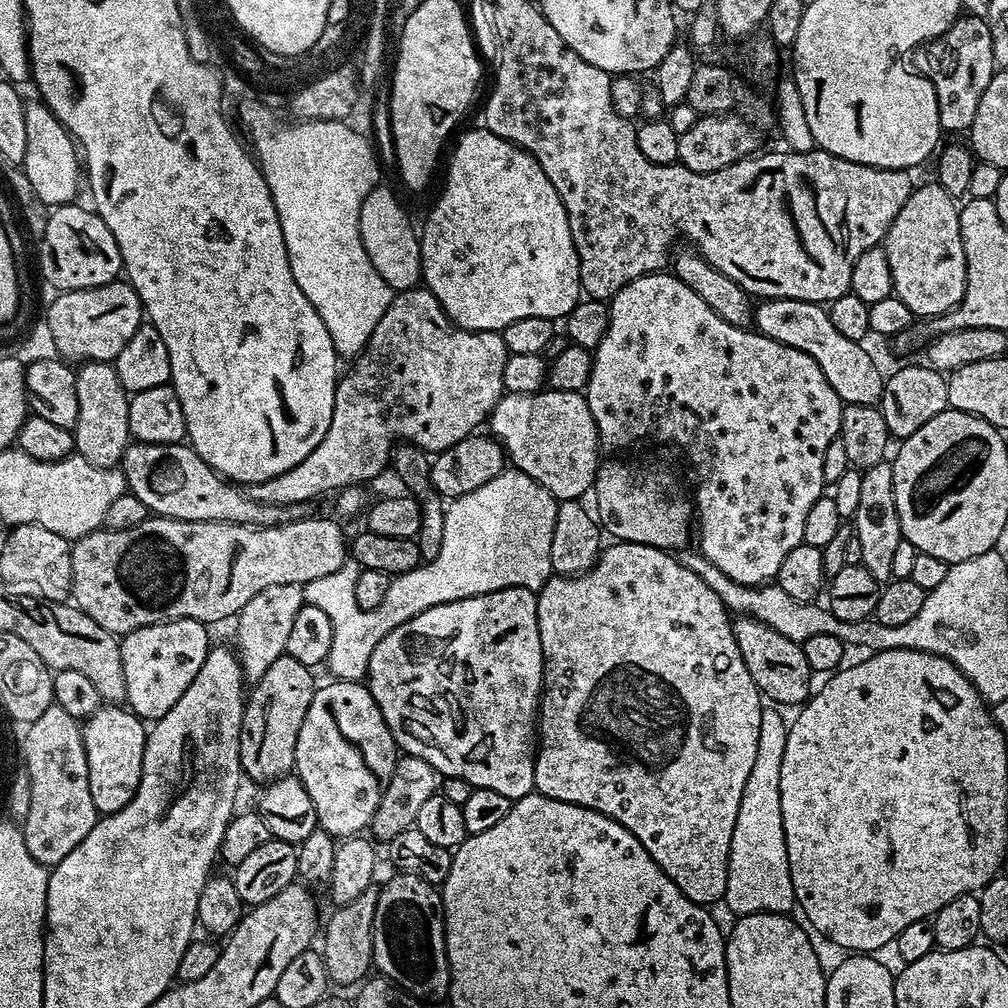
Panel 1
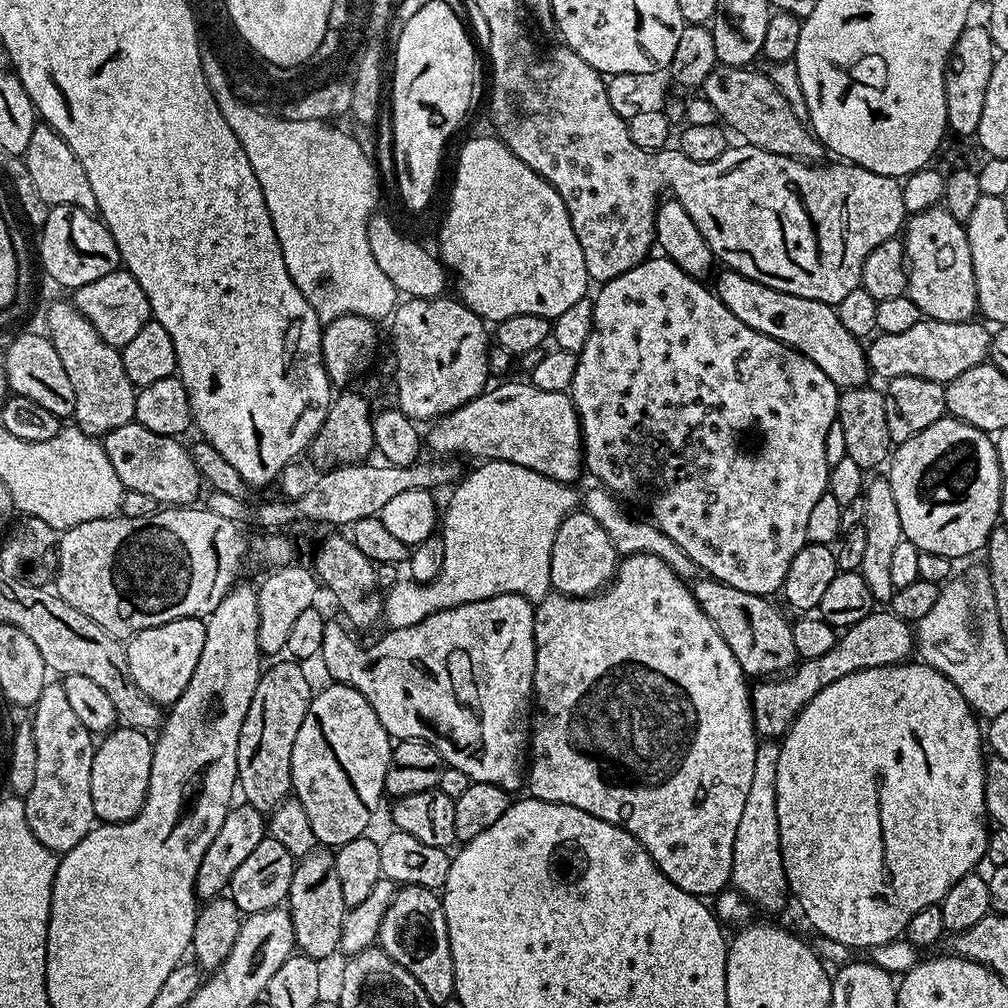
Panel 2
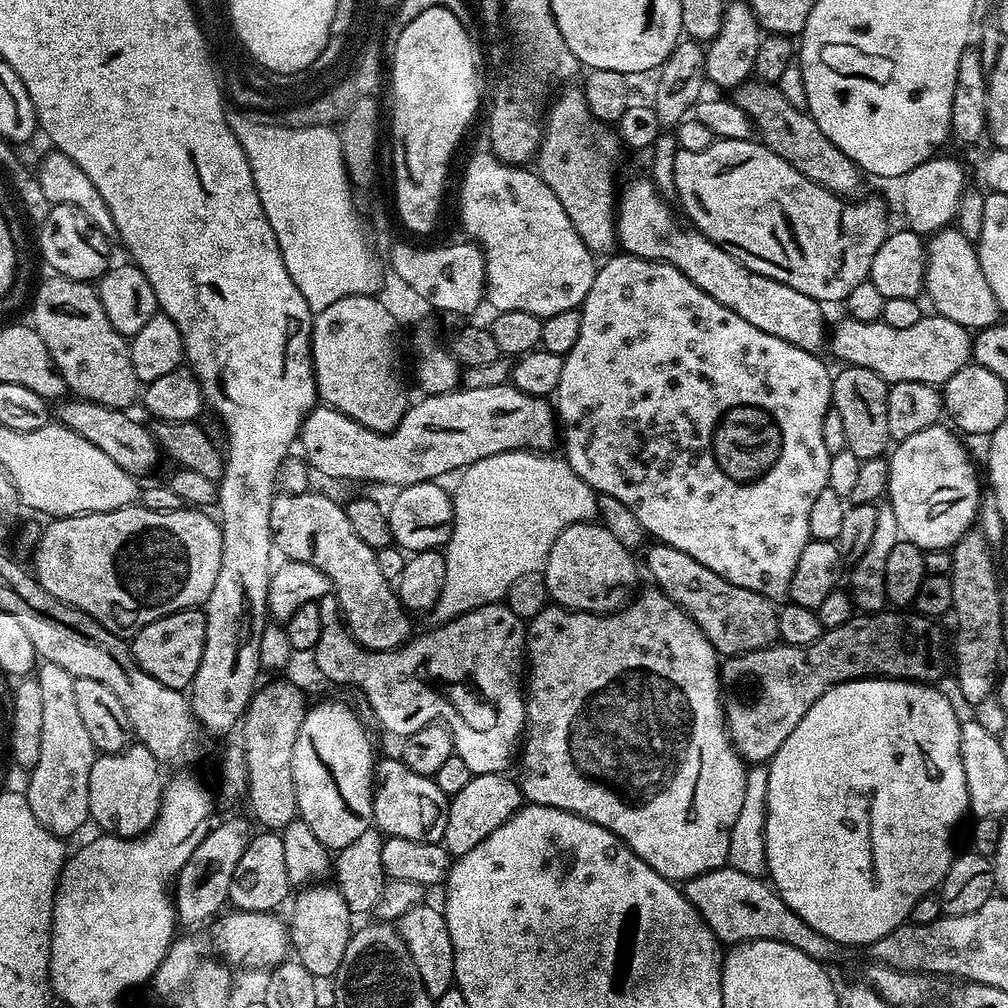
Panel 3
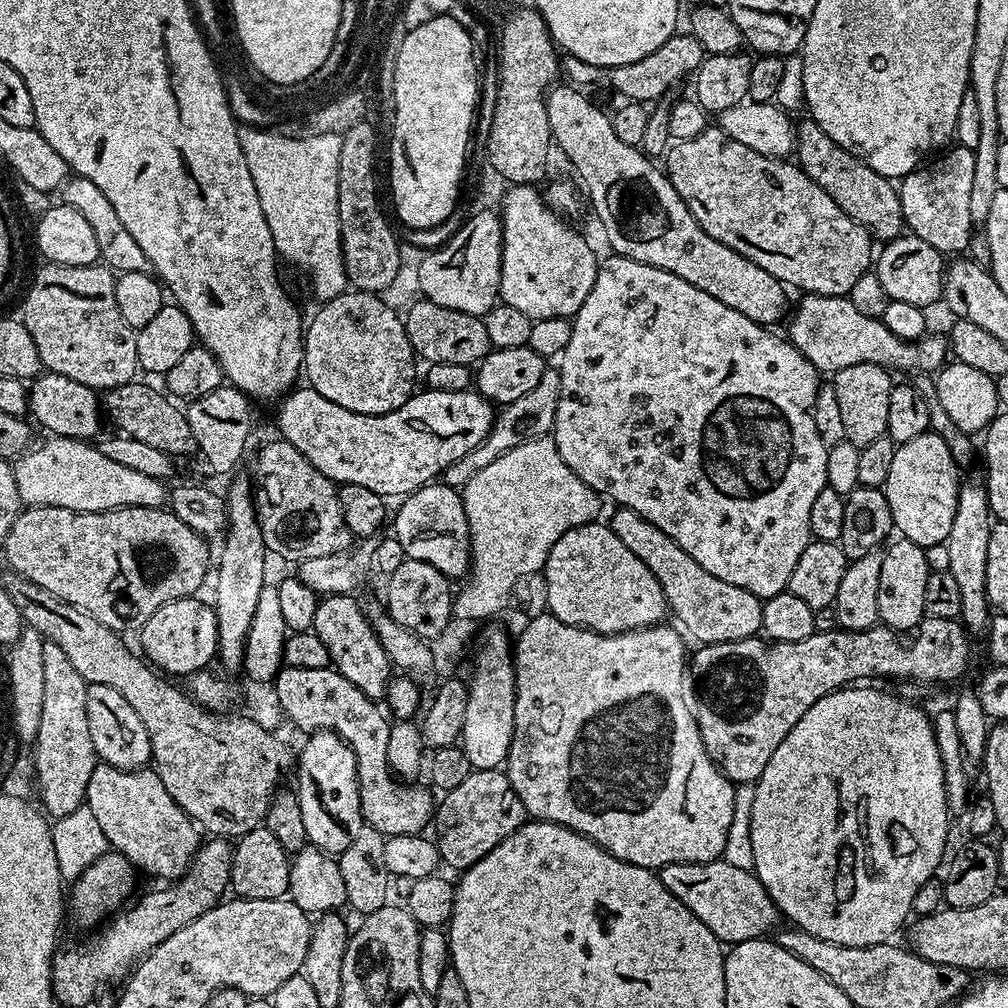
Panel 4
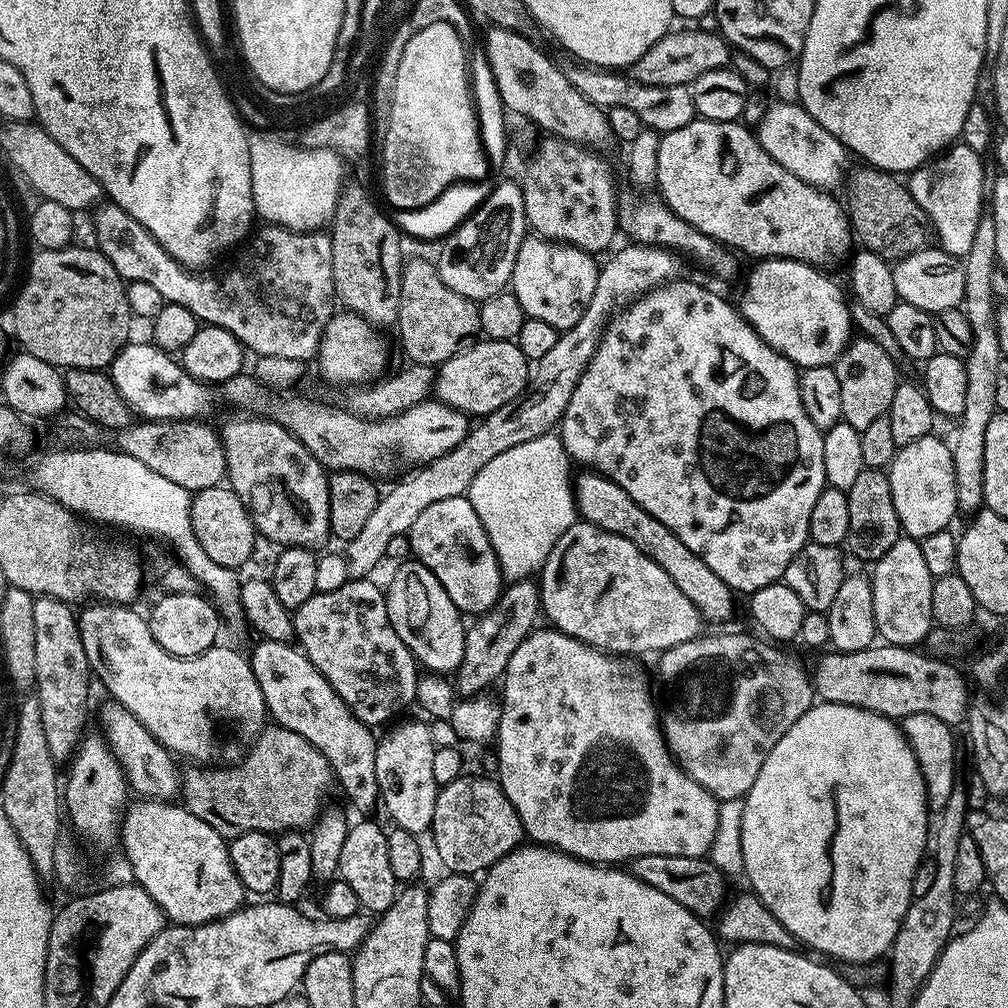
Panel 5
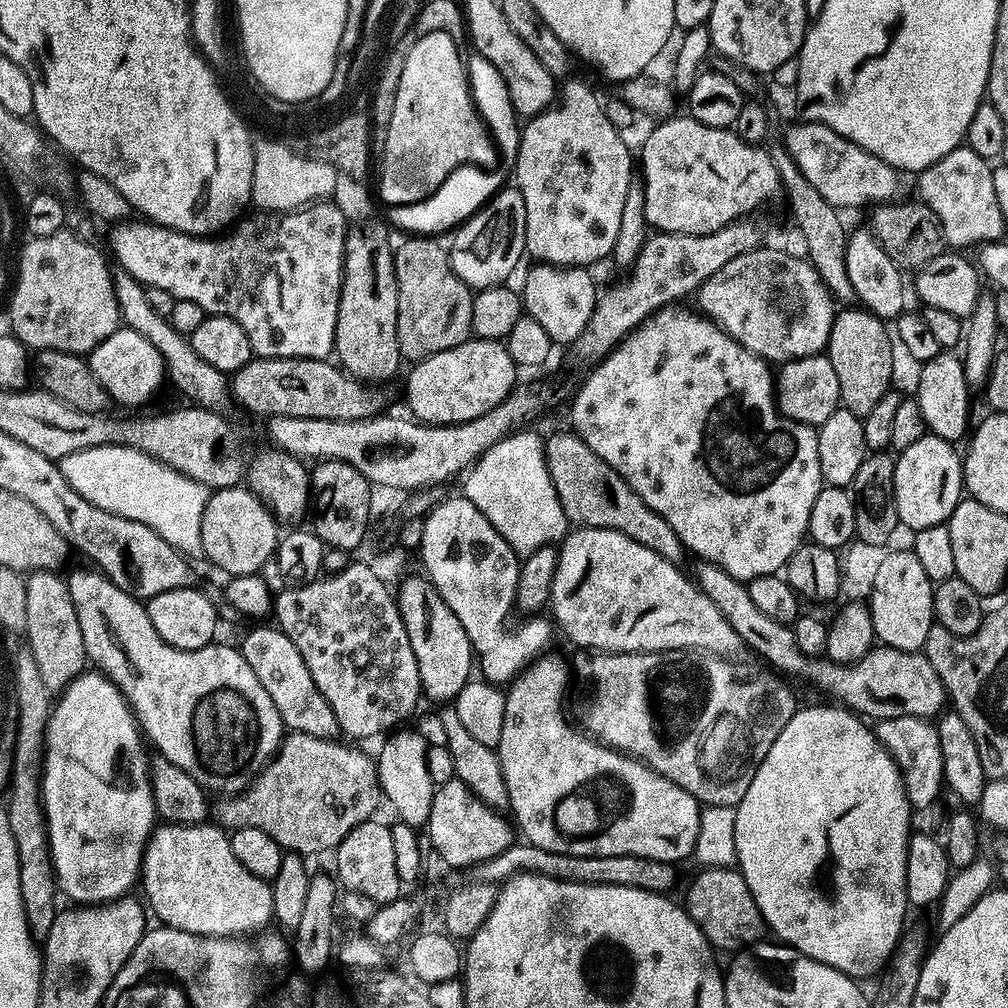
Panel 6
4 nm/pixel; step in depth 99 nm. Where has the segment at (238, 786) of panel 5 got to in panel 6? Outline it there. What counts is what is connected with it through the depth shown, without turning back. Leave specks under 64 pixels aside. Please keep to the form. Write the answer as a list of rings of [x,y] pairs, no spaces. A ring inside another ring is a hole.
[[[289,731],[284,739],[280,741],[280,749],[276,751],[275,756],[269,760],[267,766],[258,773],[255,780],[248,785],[242,792],[237,792],[231,798],[224,798],[220,805],[215,805],[214,816],[217,821],[225,829],[235,830],[238,828],[253,828],[254,830],[263,830],[265,834],[270,834],[270,838],[274,838],[274,842],[278,842],[280,847],[287,850],[289,853],[305,858],[316,856],[319,852],[331,853],[342,842],[342,838],[346,838],[346,834],[350,834],[350,830],[354,830],[354,826],[358,826],[362,822],[373,819],[377,815],[376,812],[382,805],[382,795],[379,786],[379,776],[376,773],[376,761],[370,755],[367,756],[360,748],[351,748],[351,743],[339,744],[339,739],[333,738],[327,740],[326,738],[314,738],[314,734],[302,734],[301,732]]]

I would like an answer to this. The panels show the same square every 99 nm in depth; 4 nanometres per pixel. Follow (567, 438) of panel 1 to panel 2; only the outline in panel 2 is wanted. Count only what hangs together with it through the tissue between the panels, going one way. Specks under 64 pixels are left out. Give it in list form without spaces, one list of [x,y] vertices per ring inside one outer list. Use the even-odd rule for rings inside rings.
[[[500,382],[495,386],[489,387],[478,398],[474,398],[470,402],[466,402],[461,408],[455,408],[452,412],[447,412],[445,416],[439,417],[431,425],[432,428],[428,434],[426,432],[426,444],[438,452],[441,457],[452,458],[462,456],[477,456],[477,461],[487,462],[489,460],[505,460],[506,462],[514,462],[518,466],[526,466],[526,470],[534,470],[538,474],[542,474],[546,478],[554,478],[563,484],[575,485],[576,479],[579,478],[580,472],[582,476],[582,465],[584,463],[584,442],[580,438],[580,416],[576,412],[575,406],[572,404],[572,397],[568,392],[551,392],[550,390],[538,390],[531,382],[524,382],[524,384],[504,384],[508,382]]]

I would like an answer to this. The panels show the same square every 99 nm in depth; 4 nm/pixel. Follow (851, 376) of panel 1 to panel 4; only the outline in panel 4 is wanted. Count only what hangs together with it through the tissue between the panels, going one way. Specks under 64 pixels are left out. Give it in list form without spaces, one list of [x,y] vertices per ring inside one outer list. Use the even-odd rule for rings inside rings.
[[[556,86],[551,89],[551,91],[547,94],[547,103],[548,103],[548,112],[549,112],[549,122],[550,122],[550,130],[552,131],[552,139],[554,141],[555,147],[557,149],[561,148],[562,151],[564,151],[564,156],[566,159],[569,160],[570,163],[573,164],[574,167],[576,167],[576,172],[578,175],[580,175],[579,183],[582,185],[584,183],[584,188],[586,191],[588,191],[588,200],[590,203],[592,203],[592,208],[594,211],[596,211],[596,216],[598,219],[600,219],[600,224],[602,227],[604,227],[604,236],[606,239],[608,239],[608,244],[613,253],[617,256],[625,256],[626,258],[630,258],[634,262],[642,262],[643,264],[649,264],[650,266],[658,266],[662,270],[670,270],[670,274],[678,274],[678,278],[686,278],[686,282],[690,282],[690,286],[698,286],[698,290],[706,290],[706,294],[710,294],[710,298],[718,298],[718,302],[726,302],[726,306],[730,306],[730,310],[738,310],[738,314],[746,314],[746,318],[750,318],[755,324],[763,324],[765,326],[776,326],[772,324],[776,324],[779,322],[780,319],[783,321],[785,319],[786,313],[789,311],[788,308],[788,296],[789,293],[786,291],[785,285],[780,283],[780,280],[778,278],[774,278],[774,274],[770,274],[766,270],[762,270],[762,266],[758,266],[754,262],[750,262],[750,258],[742,258],[742,254],[738,254],[738,250],[730,250],[730,246],[726,246],[722,242],[718,242],[714,238],[710,238],[710,234],[706,234],[706,230],[702,230],[702,226],[698,226],[698,222],[694,218],[694,214],[690,214],[690,210],[686,206],[686,202],[683,200],[683,198],[680,197],[678,194],[678,190],[674,190],[674,186],[670,182],[670,178],[668,177],[667,171],[663,167],[660,168],[658,165],[659,163],[653,162],[649,157],[645,156],[643,151],[639,147],[636,147],[634,145],[626,145],[626,143],[622,142],[621,139],[617,137],[617,135],[614,132],[614,126],[612,125],[612,116],[609,115],[607,112],[604,113],[602,109],[599,108],[598,105],[595,104],[592,100],[587,100],[586,97],[583,96],[585,94],[579,87],[576,86],[567,86],[568,88],[560,88],[561,86]]]

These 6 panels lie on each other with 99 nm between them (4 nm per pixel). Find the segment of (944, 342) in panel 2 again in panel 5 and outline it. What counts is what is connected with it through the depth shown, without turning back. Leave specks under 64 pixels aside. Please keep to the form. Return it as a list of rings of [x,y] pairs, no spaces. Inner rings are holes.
[[[761,260],[754,266],[738,303],[738,311],[743,319],[768,343],[773,341],[772,320],[781,320],[784,323],[780,328],[784,335],[784,356],[801,369],[835,365],[854,332],[850,304],[848,300],[844,301],[843,290],[826,276],[827,273],[811,264],[801,264],[799,260]]]

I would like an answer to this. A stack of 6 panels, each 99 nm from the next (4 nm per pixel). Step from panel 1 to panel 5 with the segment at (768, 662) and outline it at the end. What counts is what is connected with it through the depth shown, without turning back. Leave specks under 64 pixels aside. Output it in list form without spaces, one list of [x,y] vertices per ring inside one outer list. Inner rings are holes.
[[[591,470],[581,473],[574,480],[574,495],[579,515],[587,523],[634,542],[634,546],[638,546],[638,550],[642,550],[646,558],[658,562],[658,566],[662,566],[662,570],[666,570],[666,574],[674,578],[674,586],[678,586],[678,590],[682,590],[682,594],[686,594],[686,598],[694,602],[701,621],[724,624],[735,614],[737,597],[732,589],[726,586],[726,582],[722,582],[722,578],[718,578],[718,574],[714,574],[714,570],[706,567],[698,554],[689,550],[686,542],[679,540],[666,526],[662,526],[658,518],[646,514],[646,510],[642,510],[642,506],[638,506],[638,502],[634,502],[634,498],[630,498],[630,494],[626,494],[626,490],[622,490],[613,480],[607,480],[599,472]]]

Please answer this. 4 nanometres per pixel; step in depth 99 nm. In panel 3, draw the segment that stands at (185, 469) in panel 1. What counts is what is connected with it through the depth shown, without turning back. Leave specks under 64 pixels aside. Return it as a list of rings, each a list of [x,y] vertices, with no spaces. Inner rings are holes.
[[[64,398],[59,401],[59,423],[65,424],[74,434],[86,438],[86,442],[94,442],[102,454],[107,454],[113,462],[118,462],[122,470],[132,476],[143,478],[159,460],[162,460],[160,445],[152,434],[152,429],[146,423],[139,424],[127,411],[110,406],[102,406],[98,402],[81,400],[79,398]]]

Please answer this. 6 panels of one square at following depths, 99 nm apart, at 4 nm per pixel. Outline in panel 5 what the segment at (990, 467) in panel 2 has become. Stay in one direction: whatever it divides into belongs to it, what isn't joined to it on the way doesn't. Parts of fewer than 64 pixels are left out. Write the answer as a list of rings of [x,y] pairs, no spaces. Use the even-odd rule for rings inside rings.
[[[936,434],[923,436],[918,438],[918,442],[910,442],[910,446],[897,448],[891,464],[886,469],[890,494],[894,494],[894,510],[898,510],[903,535],[910,536],[914,540],[921,540],[930,534],[938,534],[938,530],[948,528],[951,520],[958,516],[952,449],[947,443],[943,444],[938,436]]]

